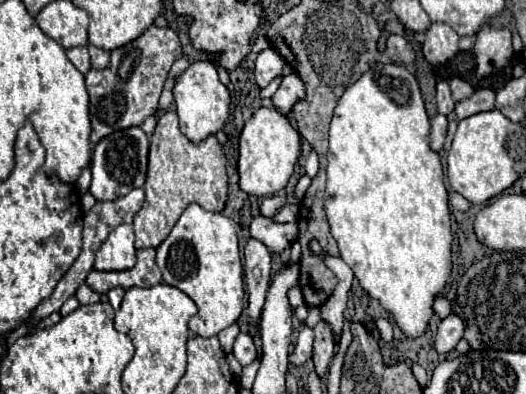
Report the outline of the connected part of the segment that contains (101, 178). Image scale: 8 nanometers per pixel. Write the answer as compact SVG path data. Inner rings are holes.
M129 127L125 131L115 131L109 137L101 139L93 153L93 181L91 181L91 195L97 201L113 201L127 195L135 187L143 187L145 173L147 173L147 153L149 153L149 139L141 131L141 127Z

